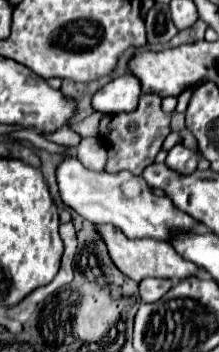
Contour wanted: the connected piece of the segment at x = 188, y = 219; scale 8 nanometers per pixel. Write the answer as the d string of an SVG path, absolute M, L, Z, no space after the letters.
M64 158L62 164L56 170L56 176L58 176L58 186L60 186L60 198L64 200L66 206L70 206L74 212L78 212L80 216L84 216L90 222L96 222L96 224L114 224L128 238L154 238L154 240L172 242L176 238L176 234L198 232L200 226L202 226L190 214L178 210L168 196L156 196L152 192L152 188L146 184L146 180L142 176L134 176L132 172L118 172L118 174L94 172L94 170L84 168L78 158Z

